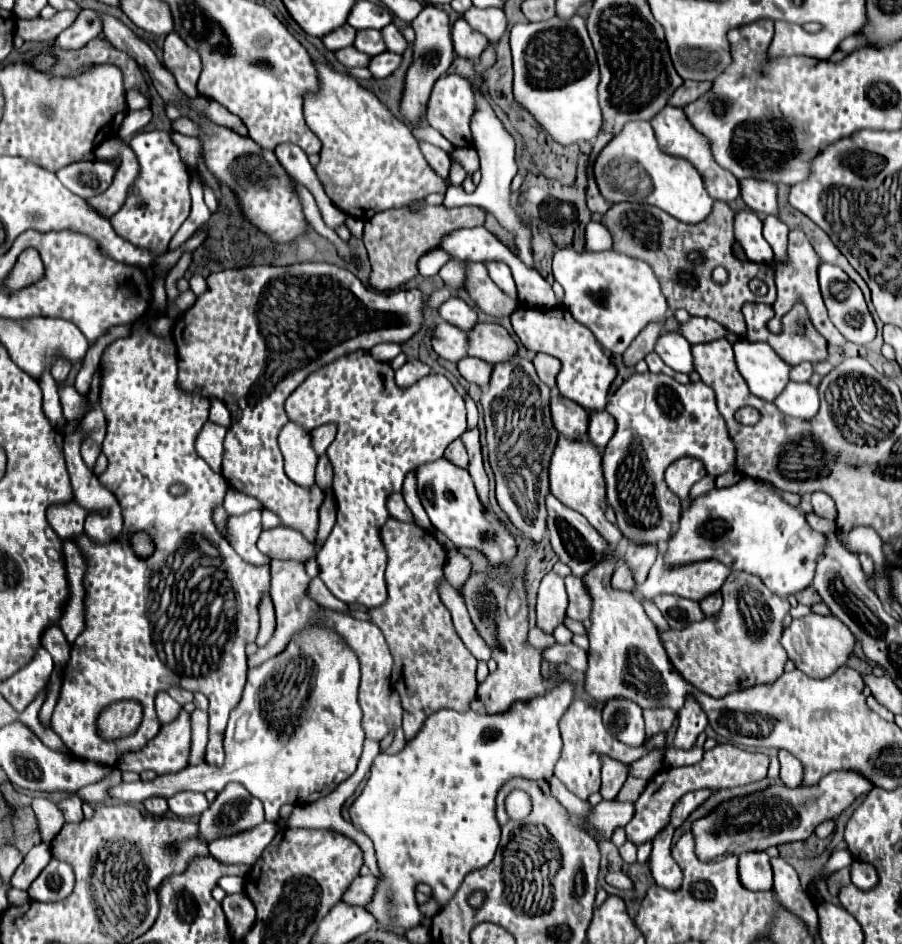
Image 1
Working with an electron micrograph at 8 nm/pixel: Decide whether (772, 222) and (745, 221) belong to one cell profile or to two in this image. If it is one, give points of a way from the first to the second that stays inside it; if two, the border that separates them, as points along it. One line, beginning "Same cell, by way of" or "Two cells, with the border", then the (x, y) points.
Two cells, with the border (763, 221), (764, 238), (766, 239), (766, 242), (768, 242), (768, 244), (770, 244), (770, 246), (772, 247), (774, 253), (773, 264)

